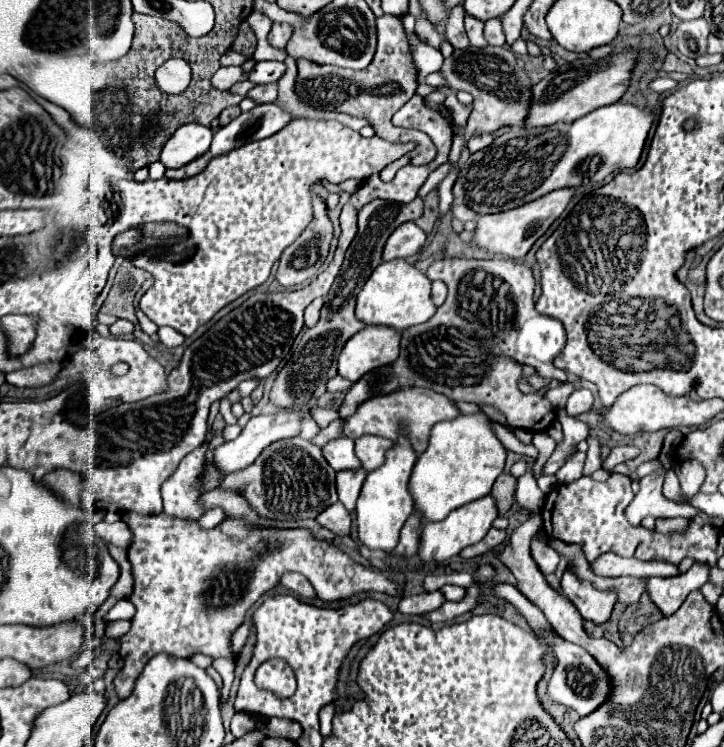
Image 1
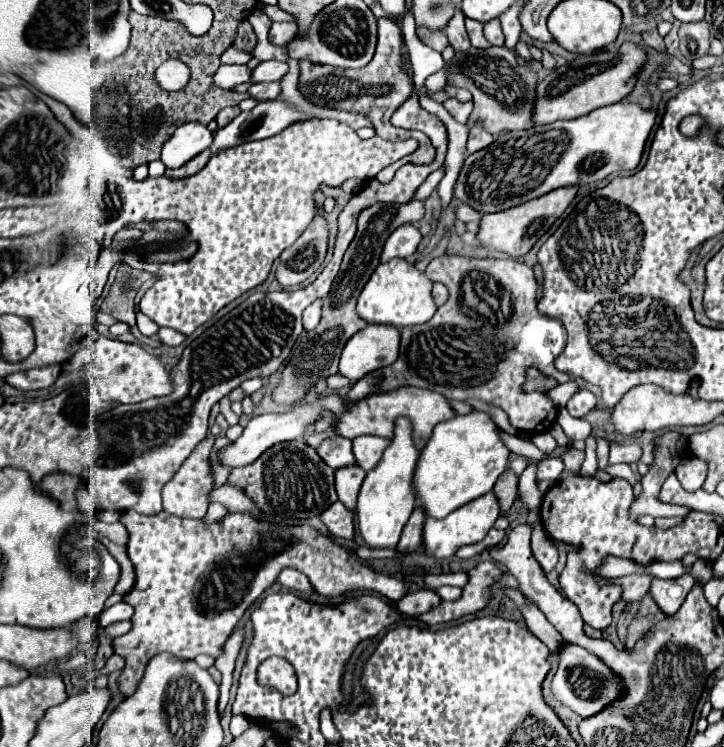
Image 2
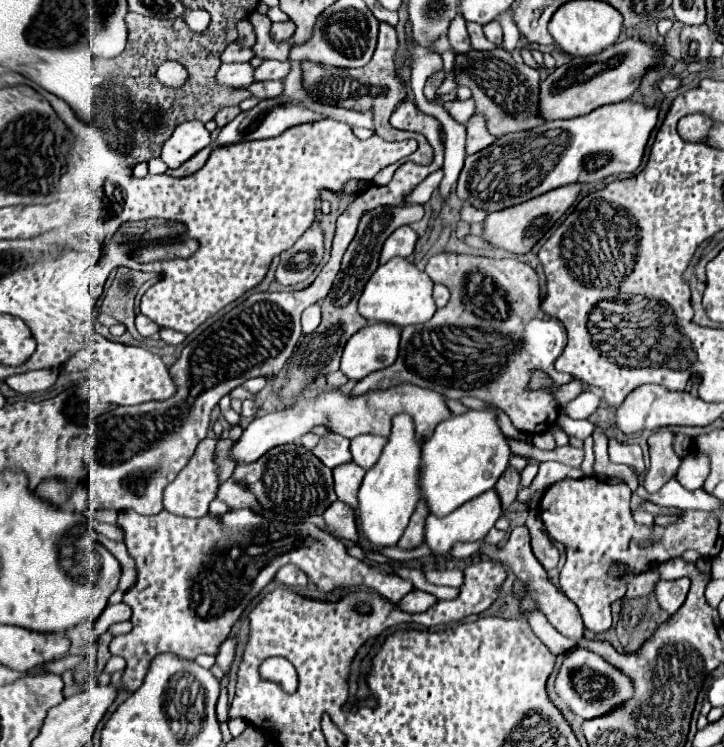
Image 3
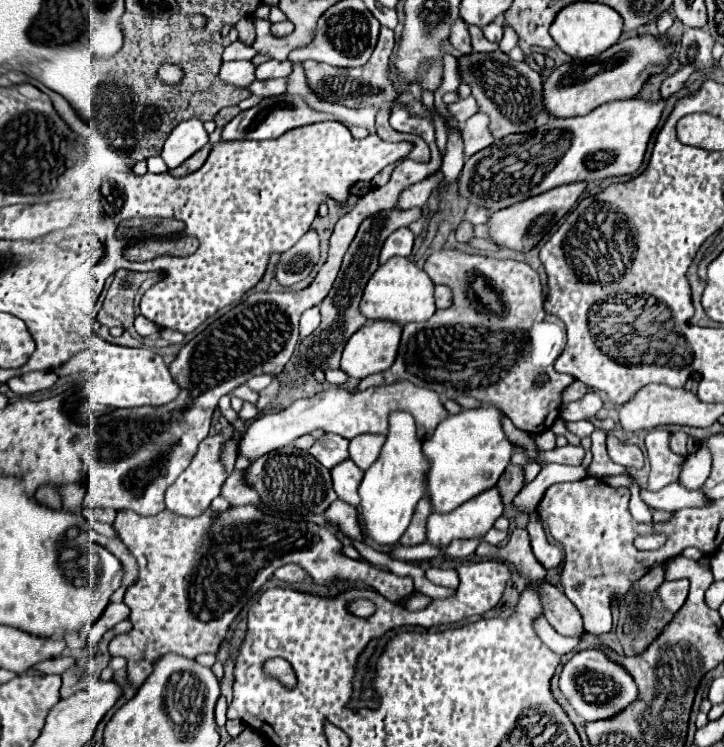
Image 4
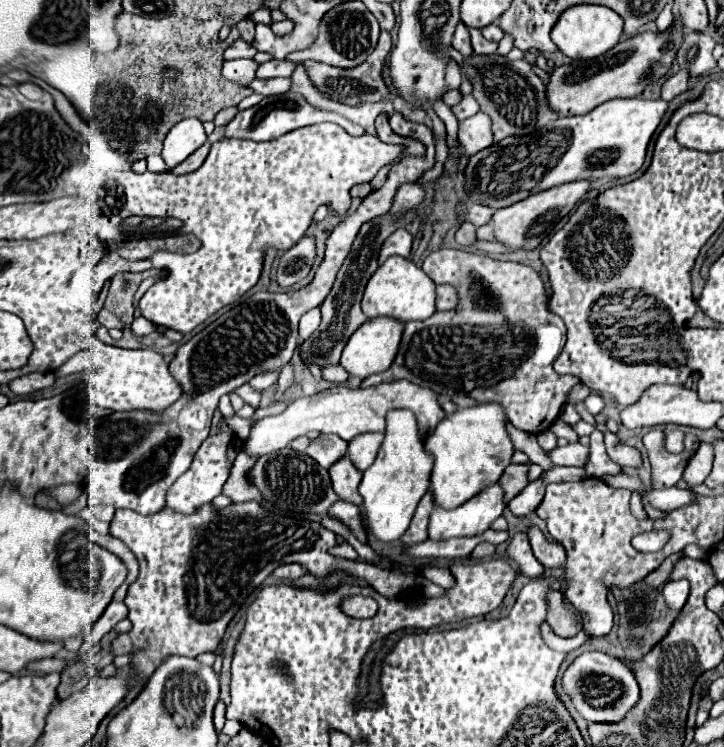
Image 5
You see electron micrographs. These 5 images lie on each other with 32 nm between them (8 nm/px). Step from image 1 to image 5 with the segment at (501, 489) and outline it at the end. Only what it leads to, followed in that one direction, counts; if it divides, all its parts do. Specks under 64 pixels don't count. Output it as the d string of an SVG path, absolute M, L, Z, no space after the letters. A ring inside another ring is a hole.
M510 464L504 470L504 476L500 476L500 486L504 490L504 502L506 504L528 484L526 472L528 472L526 464Z

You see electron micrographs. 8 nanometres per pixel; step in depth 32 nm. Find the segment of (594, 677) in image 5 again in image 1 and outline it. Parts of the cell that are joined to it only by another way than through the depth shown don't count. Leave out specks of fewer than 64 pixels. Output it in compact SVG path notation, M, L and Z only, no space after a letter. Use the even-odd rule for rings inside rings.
M552 628L540 630L540 638L542 638L542 642L546 642L552 648L552 652L556 656L556 668L554 668L554 674L548 684L548 696L558 704L574 708L580 716L594 712L608 696L606 672L596 664L596 660L584 648L580 648L572 642L566 642Z

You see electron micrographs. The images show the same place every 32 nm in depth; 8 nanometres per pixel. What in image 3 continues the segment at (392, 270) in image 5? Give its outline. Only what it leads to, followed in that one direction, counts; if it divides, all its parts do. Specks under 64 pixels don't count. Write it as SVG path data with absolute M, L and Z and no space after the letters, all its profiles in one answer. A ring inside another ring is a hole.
M392 258L386 264L380 264L378 270L368 280L368 284L364 286L364 292L358 300L358 312L368 322L386 322L400 328L428 322L436 312L432 286L434 282L428 278L426 272L418 270L414 264L410 264L404 258Z

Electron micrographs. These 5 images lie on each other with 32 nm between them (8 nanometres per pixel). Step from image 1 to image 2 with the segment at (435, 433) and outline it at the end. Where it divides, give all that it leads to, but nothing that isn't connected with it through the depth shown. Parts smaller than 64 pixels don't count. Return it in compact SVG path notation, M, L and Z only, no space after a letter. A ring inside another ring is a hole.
M470 412L466 416L454 416L436 424L414 472L414 492L424 508L426 518L446 518L456 508L488 494L506 470L508 448L498 436L498 428L484 412Z

